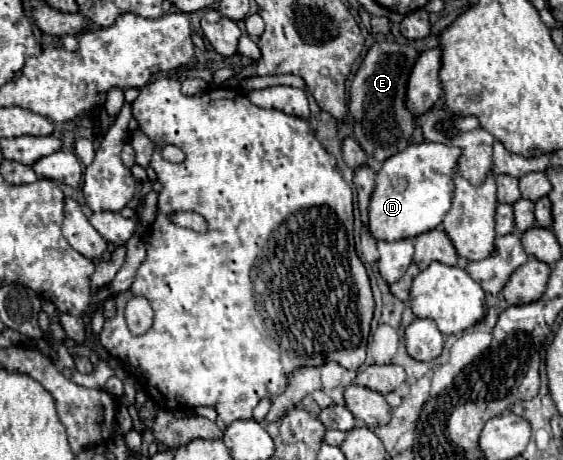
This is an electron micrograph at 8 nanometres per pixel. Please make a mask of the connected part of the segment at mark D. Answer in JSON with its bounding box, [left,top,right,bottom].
[369,143,461,241]

